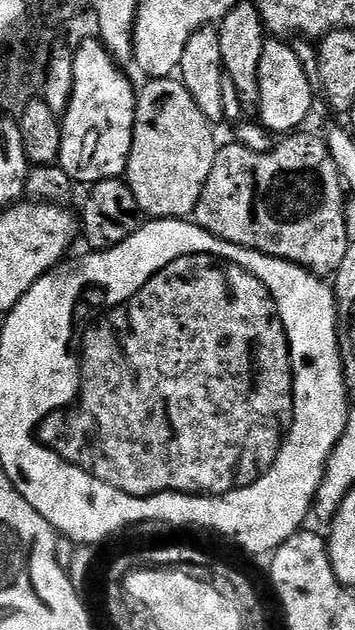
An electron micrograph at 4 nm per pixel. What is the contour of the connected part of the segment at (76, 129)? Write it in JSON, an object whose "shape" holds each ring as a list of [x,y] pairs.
{"shape":[[[95,37],[75,47],[72,59],[74,88],[60,122],[58,164],[76,184],[120,178],[127,169],[132,147],[137,91],[134,86],[132,90],[132,82],[124,75],[125,71]]]}

